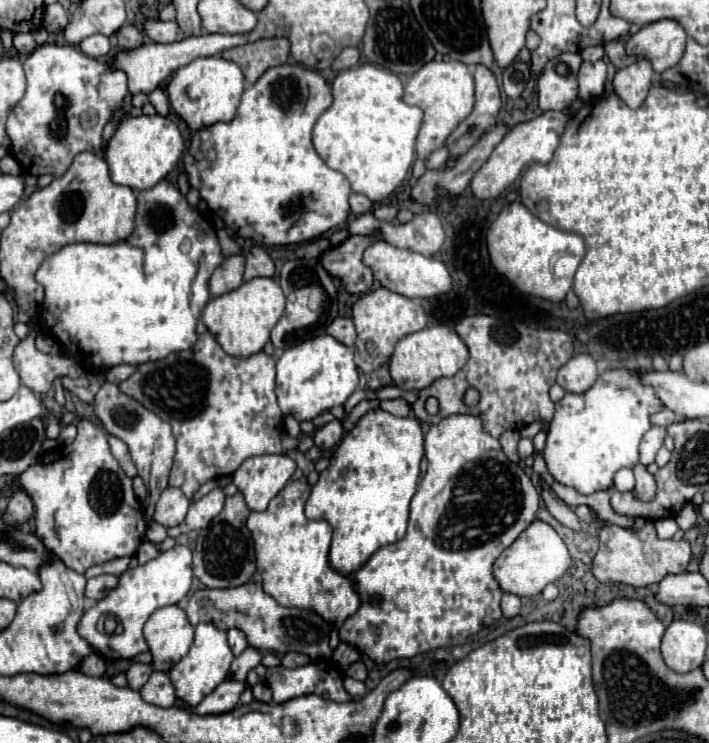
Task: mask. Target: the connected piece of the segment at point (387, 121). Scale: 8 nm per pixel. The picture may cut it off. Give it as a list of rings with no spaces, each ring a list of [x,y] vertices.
[[[361,64],[341,70],[333,80],[333,104],[313,128],[313,146],[329,168],[349,178],[353,192],[383,202],[411,170],[421,120],[423,110],[403,102],[403,84],[397,74],[375,64]]]

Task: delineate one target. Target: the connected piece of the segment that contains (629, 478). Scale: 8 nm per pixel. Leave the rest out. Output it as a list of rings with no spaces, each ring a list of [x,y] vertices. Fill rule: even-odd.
[[[619,470],[619,472],[615,474],[615,482],[613,482],[613,486],[615,486],[617,490],[621,490],[621,492],[633,490],[633,486],[635,486],[633,472],[631,472],[631,470]]]

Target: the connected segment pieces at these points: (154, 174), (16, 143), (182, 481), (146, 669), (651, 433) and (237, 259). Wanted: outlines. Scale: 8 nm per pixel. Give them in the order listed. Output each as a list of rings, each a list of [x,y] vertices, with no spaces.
[[[127,116],[117,128],[107,146],[107,164],[111,180],[115,184],[129,186],[133,190],[147,190],[163,180],[179,162],[185,150],[185,140],[171,118],[165,116]]]
[[[45,44],[25,60],[27,92],[7,118],[11,154],[29,176],[63,176],[79,152],[99,154],[103,150],[103,126],[127,96],[127,76],[111,70],[107,62],[89,58],[75,46]]]
[[[205,332],[199,336],[193,348],[177,354],[169,354],[157,362],[145,362],[137,372],[119,384],[121,390],[141,402],[147,410],[155,412],[159,418],[167,420],[175,436],[175,456],[169,476],[169,484],[183,490],[187,498],[199,490],[205,480],[217,476],[231,476],[243,460],[261,454],[281,452],[281,422],[283,412],[275,400],[275,360],[265,352],[253,354],[249,358],[235,358],[223,352],[217,340]]]
[[[131,662],[131,666],[127,668],[125,676],[127,676],[127,682],[129,682],[129,688],[133,690],[139,690],[151,676],[153,672],[153,666],[149,664],[139,664],[139,662]]]
[[[653,426],[651,430],[647,430],[647,434],[643,436],[641,446],[639,446],[639,462],[643,466],[647,466],[655,460],[657,450],[663,446],[663,438],[665,438],[665,428]]]
[[[243,254],[227,256],[209,280],[211,296],[227,294],[227,292],[235,290],[237,286],[241,286],[241,282],[243,282]]]

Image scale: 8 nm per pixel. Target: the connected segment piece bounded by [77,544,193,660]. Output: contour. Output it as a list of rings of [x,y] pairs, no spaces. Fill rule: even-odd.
[[[173,546],[171,550],[163,552],[159,558],[137,566],[133,570],[125,570],[119,576],[119,582],[115,586],[115,590],[111,590],[111,594],[107,594],[103,600],[99,600],[93,608],[85,610],[83,618],[79,620],[79,634],[95,648],[95,652],[105,660],[131,660],[137,654],[143,654],[149,650],[145,638],[143,638],[143,624],[147,622],[147,618],[163,606],[169,604],[179,604],[189,588],[191,588],[191,578],[193,578],[193,570],[191,570],[191,550],[187,546]],[[103,614],[113,614],[119,618],[121,622],[121,634],[105,634],[103,630],[99,630],[99,620]]]

